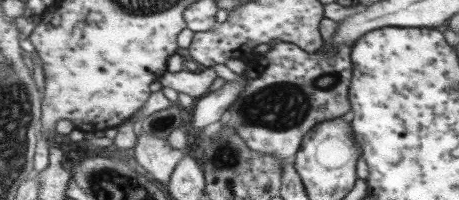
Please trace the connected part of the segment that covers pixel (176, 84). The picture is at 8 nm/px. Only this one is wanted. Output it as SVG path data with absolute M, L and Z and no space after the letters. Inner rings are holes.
M212 67L204 68L199 73L182 69L174 73L165 71L158 79L158 83L161 87L170 87L177 93L184 93L184 95L194 98L200 97L204 91L206 92L215 77L217 76Z

